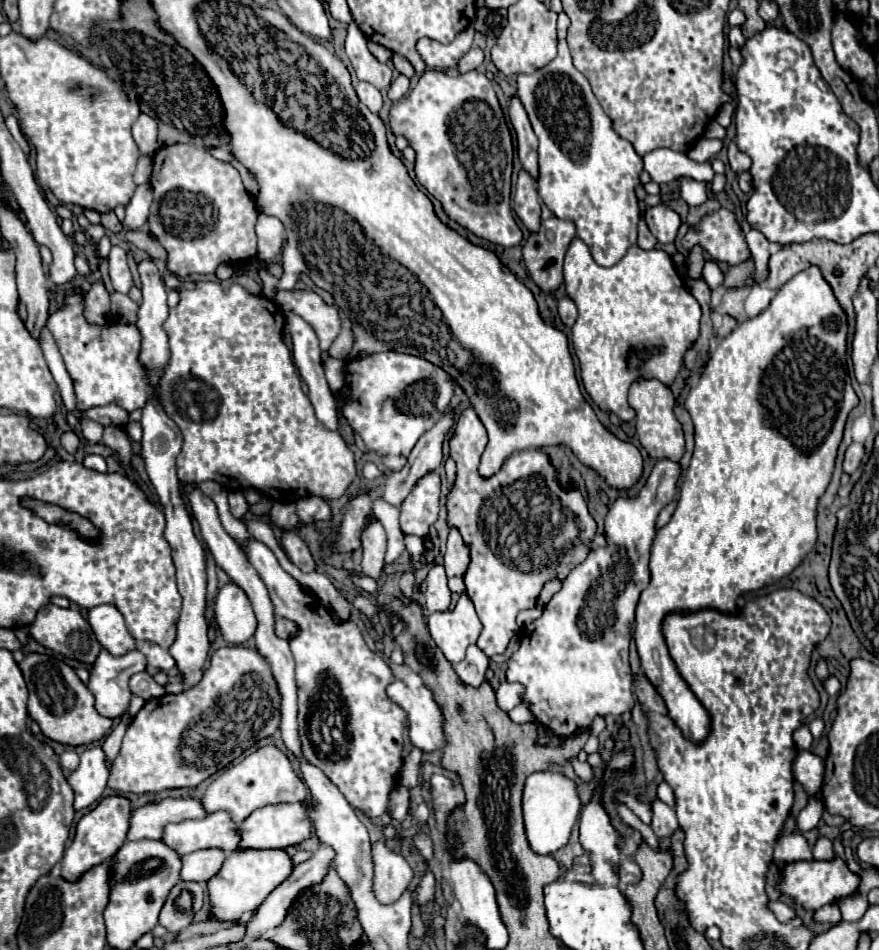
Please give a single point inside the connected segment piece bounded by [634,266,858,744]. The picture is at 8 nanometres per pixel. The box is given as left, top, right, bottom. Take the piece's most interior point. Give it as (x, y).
(769, 411)

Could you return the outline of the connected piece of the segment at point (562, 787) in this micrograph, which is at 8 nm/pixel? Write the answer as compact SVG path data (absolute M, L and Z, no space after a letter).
M542 770L528 776L524 786L524 824L526 824L526 838L530 848L536 854L554 854L556 850L568 844L570 832L574 822L580 816L582 802L578 796L578 786L574 780L566 778L562 772Z

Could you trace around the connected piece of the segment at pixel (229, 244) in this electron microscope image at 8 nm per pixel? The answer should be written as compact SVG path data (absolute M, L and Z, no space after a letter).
M172 144L172 146L162 146L156 154L154 154L154 172L152 172L152 180L150 180L150 186L154 190L154 202L152 202L152 208L150 208L150 216L148 216L148 224L150 224L150 234L164 246L166 250L166 270L170 274L176 274L180 278L186 278L190 276L192 272L198 272L198 274L212 274L220 264L234 264L238 260L248 260L248 258L254 258L256 256L256 232L254 232L254 224L256 224L256 218L258 218L258 208L256 208L256 202L254 198L246 192L242 180L240 180L240 174L238 170L232 166L232 164L226 164L226 162L220 162L216 160L206 148L196 148L196 146L190 146L190 144Z

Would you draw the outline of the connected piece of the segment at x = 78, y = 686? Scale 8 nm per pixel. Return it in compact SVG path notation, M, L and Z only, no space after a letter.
M28 654L20 662L20 670L30 692L28 714L40 724L44 736L68 746L82 746L92 744L110 730L112 720L96 714L92 692L68 664L46 654Z

